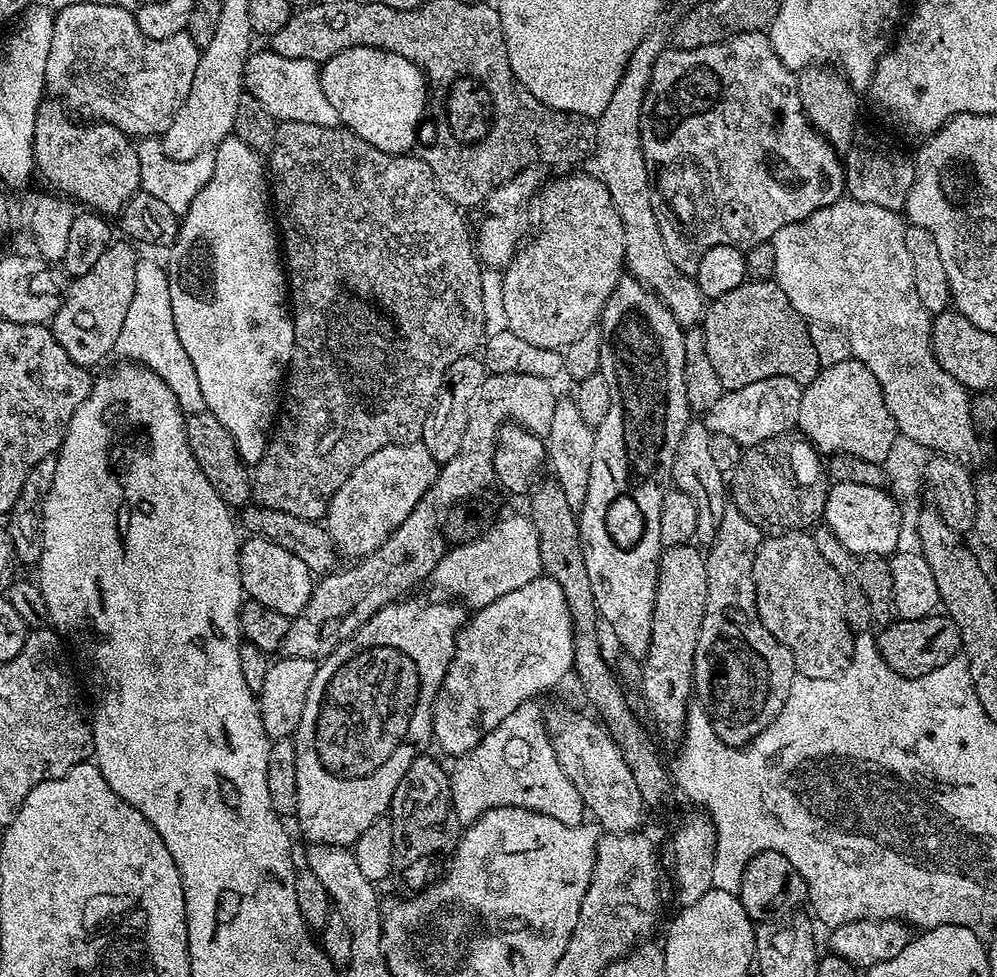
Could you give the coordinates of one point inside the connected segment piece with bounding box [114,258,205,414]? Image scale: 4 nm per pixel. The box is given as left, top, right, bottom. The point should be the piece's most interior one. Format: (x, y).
(148, 337)

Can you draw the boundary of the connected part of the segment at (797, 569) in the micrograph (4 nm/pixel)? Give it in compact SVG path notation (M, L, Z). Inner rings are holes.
M784 530L779 534L772 534L769 538L761 539L760 548L754 558L754 586L756 587L756 609L760 615L762 626L790 654L796 663L796 670L800 676L806 678L830 678L838 676L848 667L852 659L852 645L854 633L846 622L844 610L844 581L843 575L836 573L836 568L828 564L829 557L818 550L814 538L807 531Z

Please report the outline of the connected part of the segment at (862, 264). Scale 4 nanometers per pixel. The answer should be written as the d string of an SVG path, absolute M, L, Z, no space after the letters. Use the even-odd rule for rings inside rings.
M841 198L826 205L825 208L819 208L814 214L801 218L798 222L782 226L782 230L772 235L770 243L774 246L774 266L776 267L774 279L776 285L786 294L786 298L790 298L790 306L794 306L796 313L803 316L805 321L826 322L838 330L847 332L853 357L861 360L866 370L870 370L870 374L878 378L878 386L884 392L886 406L892 417L896 419L897 433L913 439L914 442L920 443L922 447L933 453L934 451L941 452L942 455L953 456L956 460L968 460L971 456L978 455L980 440L976 437L976 424L972 421L972 404L968 401L969 389L963 388L945 368L938 366L936 356L932 352L933 317L926 310L926 306L922 306L922 301L918 298L918 290L914 290L914 266L910 262L910 250L906 250L905 217L900 212L891 212L882 206L874 206L870 202Z

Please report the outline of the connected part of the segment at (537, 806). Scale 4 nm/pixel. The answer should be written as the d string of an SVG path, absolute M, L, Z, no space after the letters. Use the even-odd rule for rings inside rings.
M535 703L518 706L514 714L506 714L498 726L481 736L478 746L455 761L456 769L451 769L451 807L461 825L471 826L479 816L491 808L528 808L531 812L541 812L543 816L554 818L563 824L579 824L585 819L584 799L574 790L574 782L566 778L552 745L549 725L544 725Z

